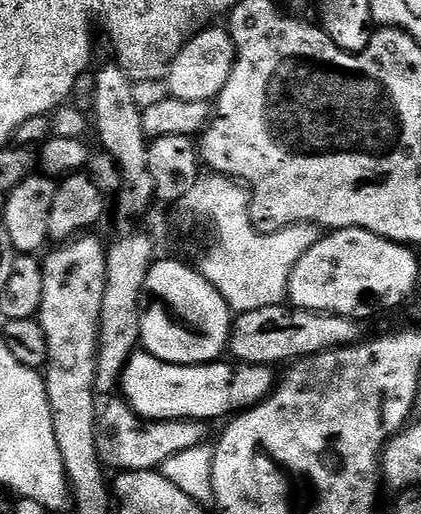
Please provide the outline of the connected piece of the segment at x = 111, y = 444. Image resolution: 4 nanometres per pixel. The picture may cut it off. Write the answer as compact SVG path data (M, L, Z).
M113 398L109 405L100 409L97 417L97 453L106 469L117 468L123 472L152 472L160 469L175 454L183 450L191 450L191 446L199 446L210 439L208 423L199 420L145 420L124 398Z

